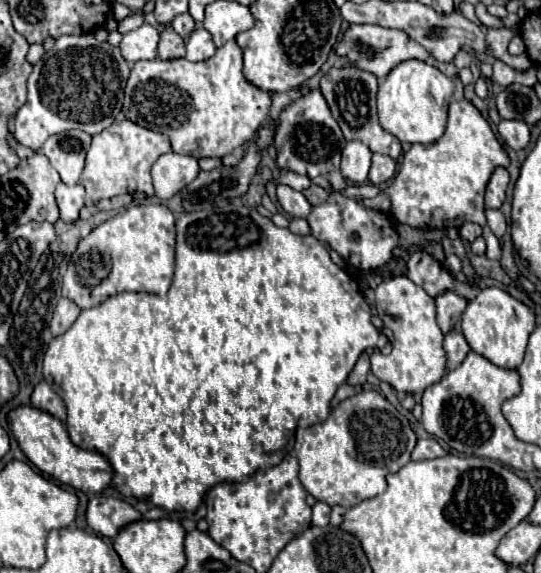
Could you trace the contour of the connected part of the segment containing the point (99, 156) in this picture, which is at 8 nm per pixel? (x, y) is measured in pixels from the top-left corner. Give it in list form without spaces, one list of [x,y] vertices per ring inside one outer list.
[[[123,119],[119,123],[113,123],[105,131],[97,133],[93,137],[91,149],[87,153],[85,169],[81,175],[81,185],[87,191],[87,205],[95,203],[99,199],[111,199],[119,193],[127,191],[143,191],[147,195],[153,195],[151,185],[151,167],[153,163],[163,155],[171,151],[171,141],[167,135],[139,127],[137,123],[131,123],[129,119]]]

